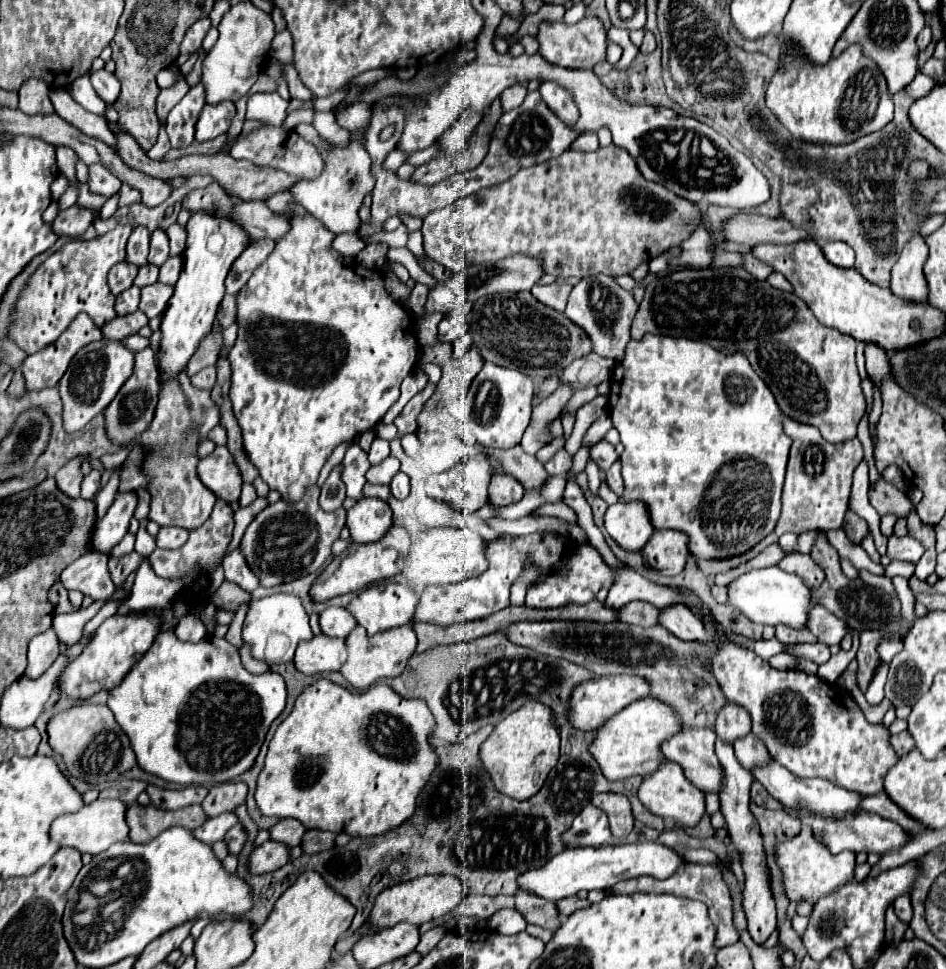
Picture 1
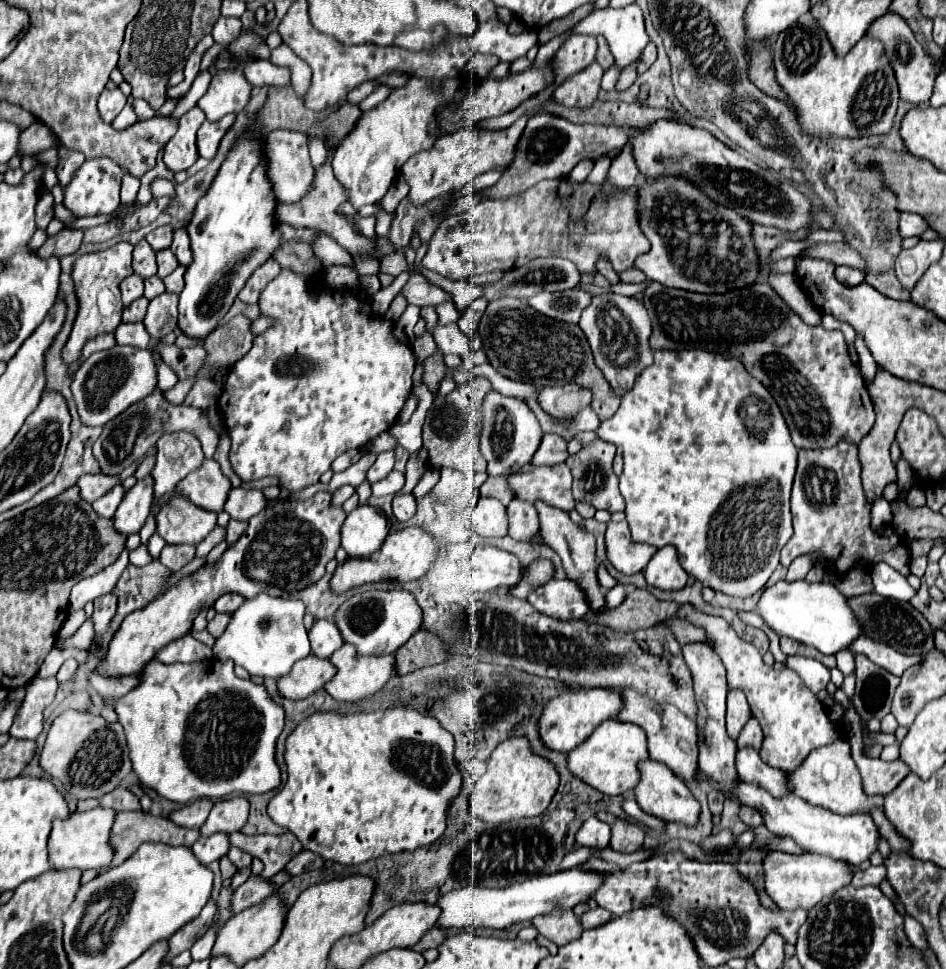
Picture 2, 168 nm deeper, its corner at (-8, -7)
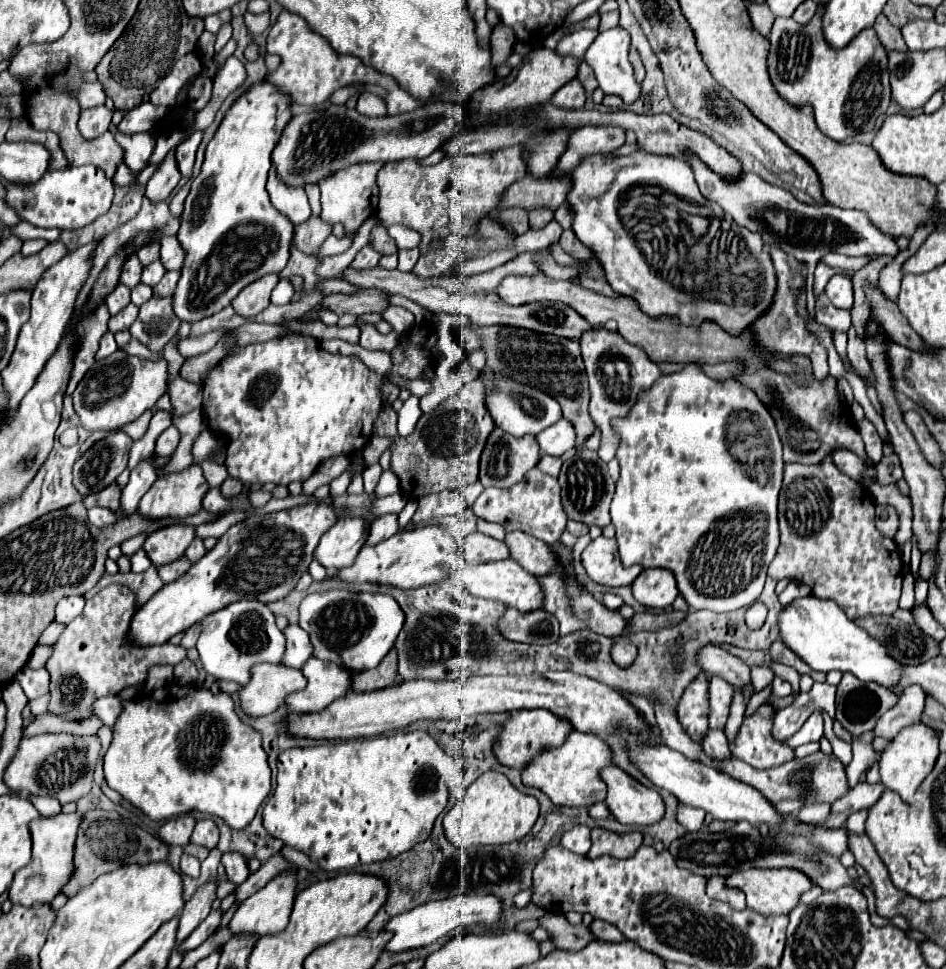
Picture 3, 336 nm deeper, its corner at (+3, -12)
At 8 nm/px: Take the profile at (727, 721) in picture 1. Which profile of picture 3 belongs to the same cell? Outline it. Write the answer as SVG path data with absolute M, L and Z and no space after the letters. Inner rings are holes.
M721 677L709 679L709 729L723 729L735 689Z

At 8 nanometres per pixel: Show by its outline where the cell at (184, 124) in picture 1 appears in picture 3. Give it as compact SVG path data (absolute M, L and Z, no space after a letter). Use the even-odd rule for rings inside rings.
M171 149L167 153L167 157L163 159L163 163L159 165L159 169L155 171L155 175L149 179L149 183L145 187L145 197L151 203L165 201L171 195L171 191L175 189L175 185L179 183L179 179L181 179L181 173L175 163L175 149Z

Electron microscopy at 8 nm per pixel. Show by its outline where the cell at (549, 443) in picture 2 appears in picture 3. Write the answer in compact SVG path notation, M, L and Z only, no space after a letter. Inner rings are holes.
M545 455L545 457L541 457L537 469L541 469L543 473L547 473L547 475L551 475L551 477L559 477L561 459L557 459L557 457L547 457L547 455Z

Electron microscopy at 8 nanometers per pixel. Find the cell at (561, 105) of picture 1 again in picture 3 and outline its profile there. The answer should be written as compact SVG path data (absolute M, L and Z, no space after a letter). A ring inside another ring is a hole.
M573 79L567 85L563 85L553 95L551 103L555 107L563 107L563 109L583 109L583 105L585 105L585 89L579 83L579 79Z

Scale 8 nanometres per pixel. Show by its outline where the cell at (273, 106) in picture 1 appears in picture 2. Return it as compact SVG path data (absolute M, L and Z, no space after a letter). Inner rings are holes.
M312 136L308 140L310 144L310 156L312 156L312 166L320 166L324 160L326 160L326 148L324 148L324 142L320 136Z

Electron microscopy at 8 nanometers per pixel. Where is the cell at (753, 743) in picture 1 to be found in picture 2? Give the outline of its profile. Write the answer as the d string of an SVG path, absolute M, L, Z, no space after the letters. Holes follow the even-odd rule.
M754 718L748 720L748 724L742 728L736 744L738 744L738 748L750 746L754 750L758 750L762 746L762 728L760 728L758 720L754 720Z

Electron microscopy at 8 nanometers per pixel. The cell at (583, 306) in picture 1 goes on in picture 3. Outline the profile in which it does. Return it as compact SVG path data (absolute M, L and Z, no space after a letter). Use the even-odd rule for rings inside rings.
M593 329L583 333L581 353L591 391L589 413L595 427L601 431L599 457L603 461L611 461L619 447L619 435L615 433L611 421L617 417L627 417L631 405L635 405L635 397L639 397L643 389L651 389L651 385L661 377L661 373L659 367L645 355L643 349L627 343L619 333L609 333L607 329Z

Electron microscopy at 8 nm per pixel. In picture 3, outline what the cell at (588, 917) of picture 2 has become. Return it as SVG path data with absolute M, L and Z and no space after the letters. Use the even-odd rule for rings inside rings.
M595 919L595 921L591 923L591 931L593 931L593 933L595 933L595 935L601 939L601 941L621 943L621 941L625 939L617 927L613 927L613 925L609 925L609 923L601 921L601 919Z

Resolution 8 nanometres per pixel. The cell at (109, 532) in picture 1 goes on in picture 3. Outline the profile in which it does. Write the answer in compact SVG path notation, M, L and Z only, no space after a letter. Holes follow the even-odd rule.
M155 455L139 461L139 465L131 471L131 479L129 483L123 487L123 513L131 515L137 511L137 503L139 499L149 491L149 487L157 481L159 473L155 467Z

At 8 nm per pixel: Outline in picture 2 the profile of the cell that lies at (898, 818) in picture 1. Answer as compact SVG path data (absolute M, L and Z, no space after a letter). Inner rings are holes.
M846 738L810 752L810 756L802 762L802 766L794 770L792 774L788 774L788 780L796 796L804 798L810 804L824 806L838 814L858 814L858 812L868 814L872 808L882 808L884 804L884 796L868 796L862 790L862 778L852 760L850 742Z

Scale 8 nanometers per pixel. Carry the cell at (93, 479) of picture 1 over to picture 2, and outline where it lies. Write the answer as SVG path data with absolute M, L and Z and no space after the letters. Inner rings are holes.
M118 484L118 486L114 486L110 492L106 492L106 496L98 498L96 502L92 502L92 508L94 508L100 516L112 518L114 512L116 512L116 508L118 508L118 504L120 504L120 500L122 500L122 496L124 496L124 488Z

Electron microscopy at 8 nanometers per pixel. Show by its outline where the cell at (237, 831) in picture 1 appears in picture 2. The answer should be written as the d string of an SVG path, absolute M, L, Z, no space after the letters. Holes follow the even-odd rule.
M232 846L232 848L228 850L228 858L232 860L232 864L234 864L236 868L250 866L250 862L252 862L252 856L250 856L248 852L244 852L244 850L240 850L240 848L236 848L236 846Z

